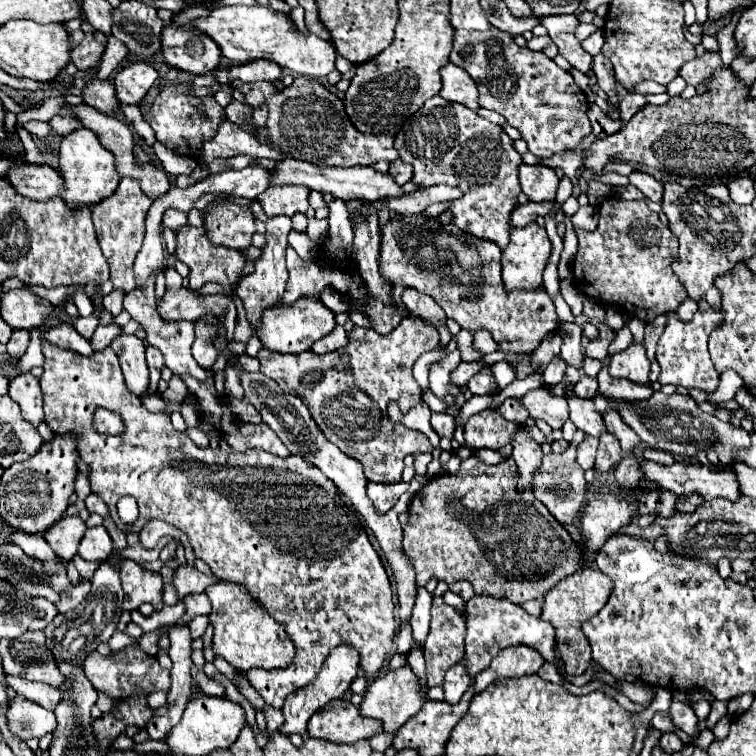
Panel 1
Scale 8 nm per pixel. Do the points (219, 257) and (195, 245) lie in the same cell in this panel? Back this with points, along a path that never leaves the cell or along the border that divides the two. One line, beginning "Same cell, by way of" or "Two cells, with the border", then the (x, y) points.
Same cell, by way of (205, 256)

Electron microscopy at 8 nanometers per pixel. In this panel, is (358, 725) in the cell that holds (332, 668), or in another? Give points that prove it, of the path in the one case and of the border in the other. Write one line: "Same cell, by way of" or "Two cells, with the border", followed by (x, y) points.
Two cells, with the border (307, 732), (308, 722), (318, 710), (324, 708), (328, 702), (342, 698)

